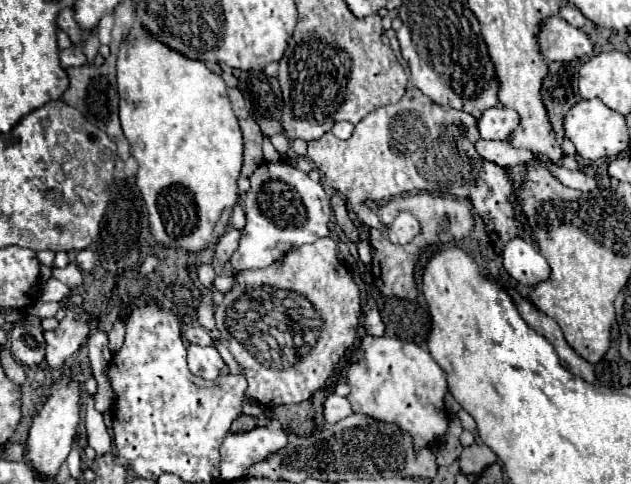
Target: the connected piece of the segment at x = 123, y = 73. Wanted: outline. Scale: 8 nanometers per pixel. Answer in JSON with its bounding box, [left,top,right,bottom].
[117,30,243,252]

